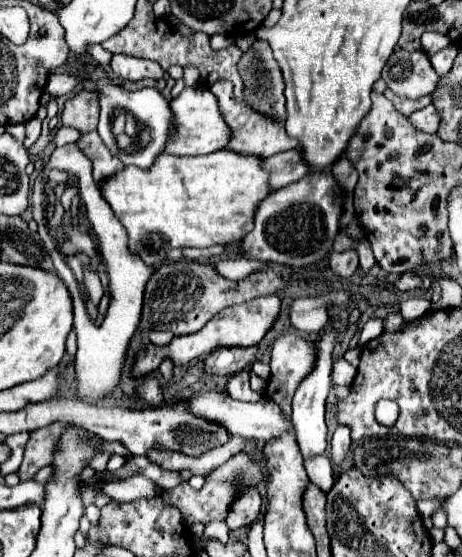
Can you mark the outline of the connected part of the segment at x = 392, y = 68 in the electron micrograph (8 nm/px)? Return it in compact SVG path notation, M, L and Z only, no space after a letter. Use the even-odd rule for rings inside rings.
M395 51L387 59L381 77L395 95L405 99L431 95L439 81L425 51Z

